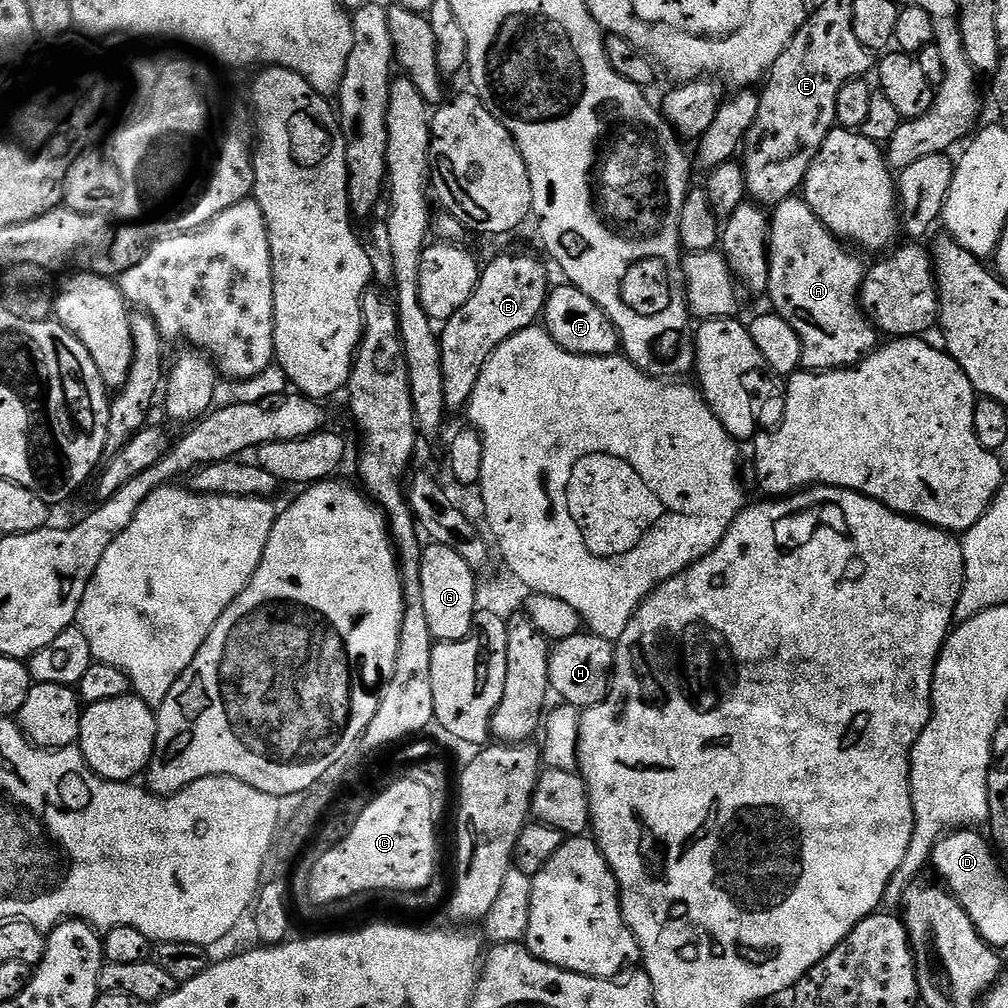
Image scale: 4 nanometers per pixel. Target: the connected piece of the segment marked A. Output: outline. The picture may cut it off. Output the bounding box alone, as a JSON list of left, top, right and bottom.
[767,195,878,372]

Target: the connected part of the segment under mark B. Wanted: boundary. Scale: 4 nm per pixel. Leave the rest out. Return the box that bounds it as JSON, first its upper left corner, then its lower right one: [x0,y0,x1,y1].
[439,252,550,413]

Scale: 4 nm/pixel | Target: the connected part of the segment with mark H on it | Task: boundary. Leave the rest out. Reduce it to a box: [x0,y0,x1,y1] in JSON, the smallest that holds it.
[549,634,616,708]

